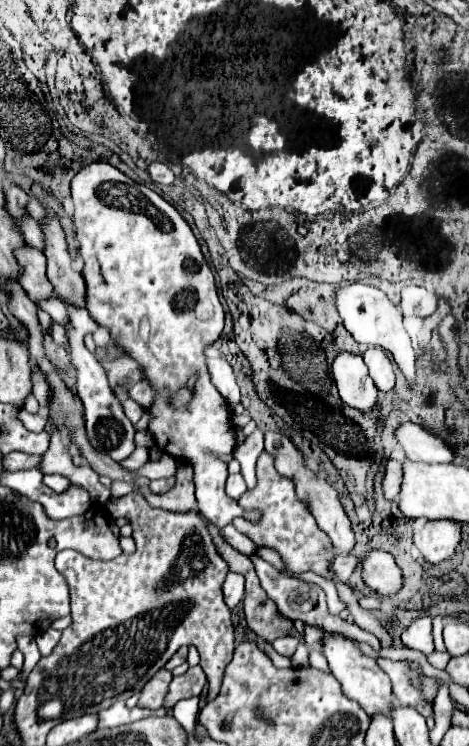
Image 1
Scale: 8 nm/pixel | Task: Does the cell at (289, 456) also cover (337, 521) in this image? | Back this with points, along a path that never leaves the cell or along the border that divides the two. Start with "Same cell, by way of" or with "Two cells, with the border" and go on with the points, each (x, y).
Same cell, by way of (316, 486)

